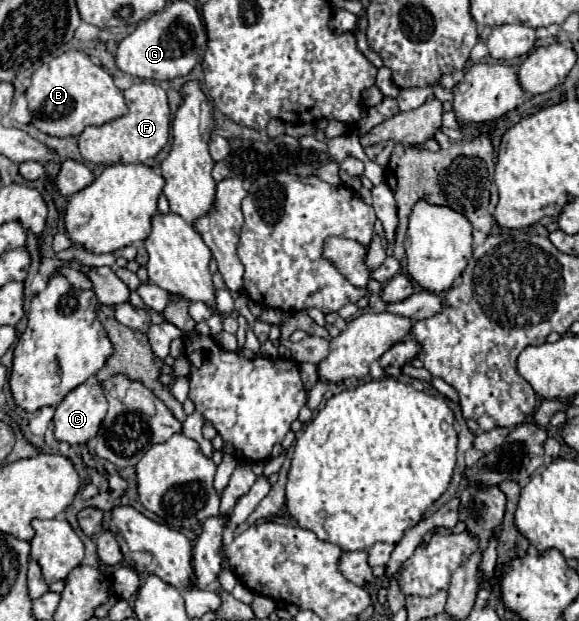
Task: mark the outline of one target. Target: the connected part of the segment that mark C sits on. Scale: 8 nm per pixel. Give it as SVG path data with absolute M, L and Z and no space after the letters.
M86 381L70 391L54 413L54 435L70 445L96 437L108 411L104 389L98 381Z

